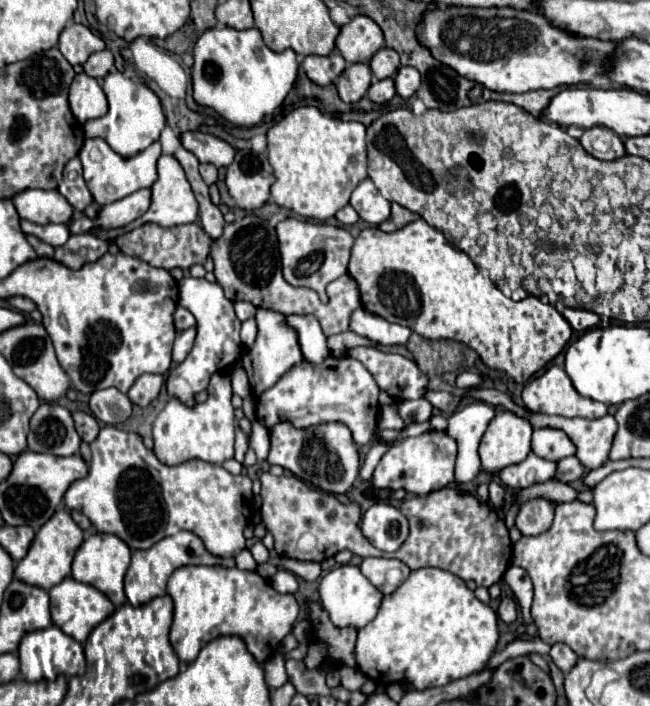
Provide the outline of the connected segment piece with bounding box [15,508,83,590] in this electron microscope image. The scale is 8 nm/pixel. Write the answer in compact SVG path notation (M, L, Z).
M61 508L57 510L35 534L35 540L31 542L31 548L27 552L27 556L17 562L15 566L15 578L23 580L27 584L35 584L43 590L51 590L55 584L59 584L59 580L67 578L71 574L71 560L79 548L79 544L83 542L83 530L73 522L71 514Z

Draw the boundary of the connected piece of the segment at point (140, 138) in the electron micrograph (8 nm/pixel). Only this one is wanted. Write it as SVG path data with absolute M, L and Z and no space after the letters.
M113 70L103 78L103 92L109 100L109 110L103 118L85 122L83 130L87 138L103 138L117 154L125 158L135 156L137 152L145 150L149 144L159 140L159 134L167 126L167 120L161 102L151 88L141 82L133 82L131 78L125 78L121 72Z

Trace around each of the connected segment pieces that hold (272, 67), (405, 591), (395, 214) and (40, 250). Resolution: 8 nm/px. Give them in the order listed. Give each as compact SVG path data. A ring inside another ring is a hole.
M223 24L209 28L199 36L193 50L193 98L197 104L209 106L235 126L255 126L263 116L271 114L285 100L297 80L295 52L273 52L263 44L257 28L235 30Z
M419 568L389 596L383 596L379 614L373 622L357 632L355 662L357 668L375 684L389 686L393 682L411 682L417 690L443 686L451 680L465 678L483 670L499 640L497 614L483 604L459 576L441 568Z
M391 204L391 216L379 226L383 232L395 232L395 230L399 230L399 228L403 228L405 224L409 224L409 222L413 222L413 220L417 220L419 216L415 214L415 212L409 212L407 208L403 208L403 206L399 206L399 204Z
M27 236L27 240L29 240L29 244L35 248L35 252L39 254L39 256L47 256L47 258L51 258L53 256L53 248L49 246L49 244L45 244L45 242L41 242L39 238L35 238L35 236Z

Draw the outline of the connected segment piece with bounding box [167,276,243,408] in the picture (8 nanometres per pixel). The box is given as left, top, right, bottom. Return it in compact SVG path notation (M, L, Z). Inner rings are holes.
M185 276L183 280L179 280L179 304L195 316L195 320L197 320L197 338L195 338L195 346L189 352L189 356L179 366L169 370L167 394L175 396L181 404L193 408L197 404L195 396L199 392L207 390L211 376L215 372L223 372L225 368L229 368L229 364L235 362L243 354L243 344L241 344L241 338L239 338L241 322L235 316L233 302L225 298L223 288L219 284L207 282L205 278L193 278L193 276L187 278ZM233 350L237 354L233 358L229 358L229 352L233 352Z

